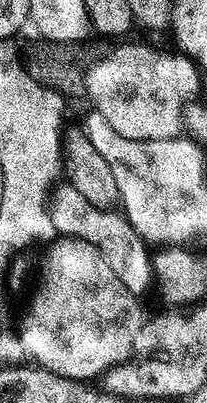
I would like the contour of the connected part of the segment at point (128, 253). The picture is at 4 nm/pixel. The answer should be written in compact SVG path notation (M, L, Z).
M64 183L55 188L52 195L53 230L61 236L78 238L88 242L106 259L106 263L122 279L129 294L144 293L148 289L148 281L153 280L151 252L147 242L134 231L134 227L121 212L104 210L88 203L71 184Z

